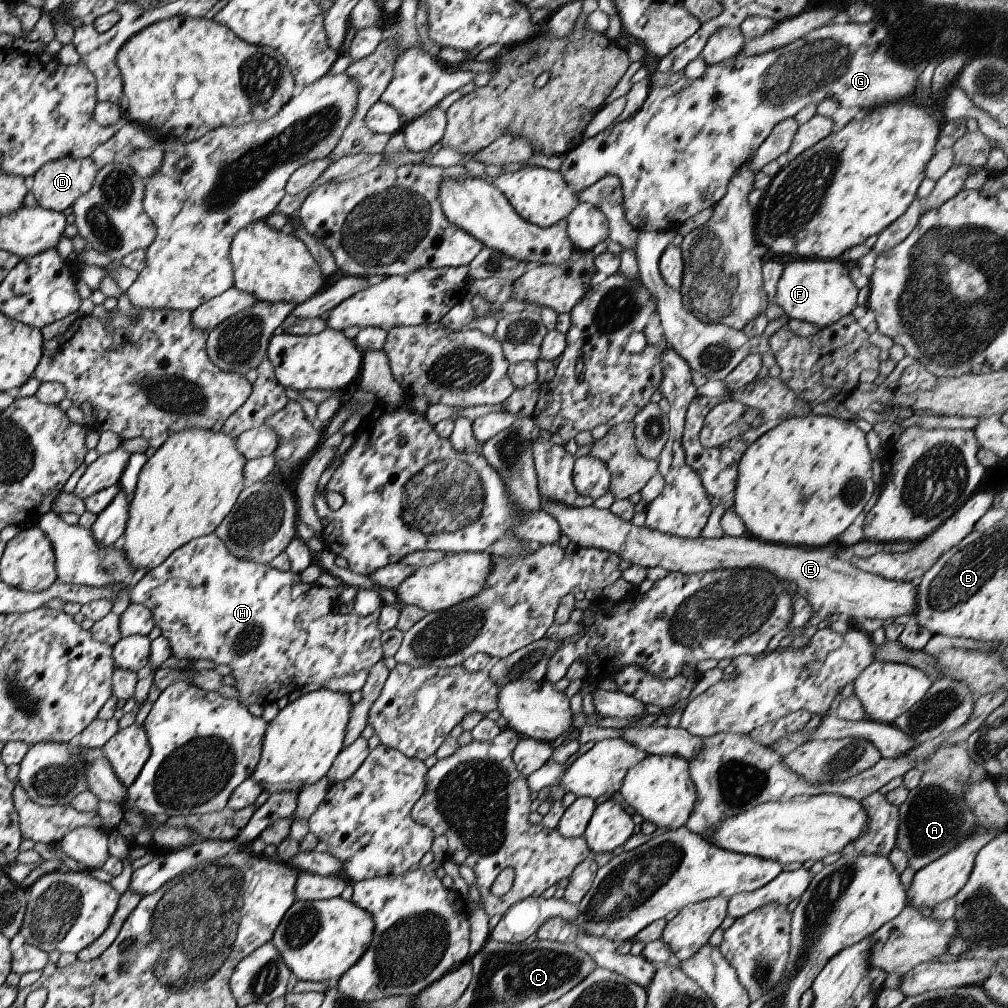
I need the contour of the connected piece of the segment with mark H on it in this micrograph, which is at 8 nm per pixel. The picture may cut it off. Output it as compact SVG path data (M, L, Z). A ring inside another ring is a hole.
M214 532L190 540L172 552L158 568L149 570L132 588L129 602L144 605L152 612L155 626L169 640L176 658L210 660L216 665L229 666L236 680L237 699L246 708L253 704L265 707L310 682L324 684L332 678L371 669L383 659L378 612L368 616L334 612L333 602L343 589L343 583L337 589L322 588L316 583L302 582L300 574L277 570L269 563L240 560L232 556Z

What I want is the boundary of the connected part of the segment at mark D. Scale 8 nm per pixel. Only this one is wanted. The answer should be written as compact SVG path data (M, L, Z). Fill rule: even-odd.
M92 157L53 160L34 174L32 194L42 208L63 213L80 196L90 192L98 169Z

